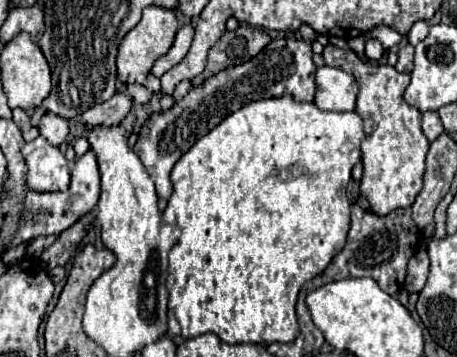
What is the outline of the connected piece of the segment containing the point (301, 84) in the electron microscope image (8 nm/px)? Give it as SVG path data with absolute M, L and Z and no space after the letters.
M279 37L273 39L257 57L251 61L229 67L207 79L201 87L195 87L183 97L181 103L175 103L167 113L155 113L139 131L139 141L133 151L143 161L147 173L151 175L157 195L169 199L173 193L173 183L169 179L173 165L179 161L183 153L191 149L191 145L209 133L215 125L219 125L229 113L237 111L245 103L259 101L265 97L279 97L291 93L297 101L311 103L315 99L315 71L311 43L295 37Z

